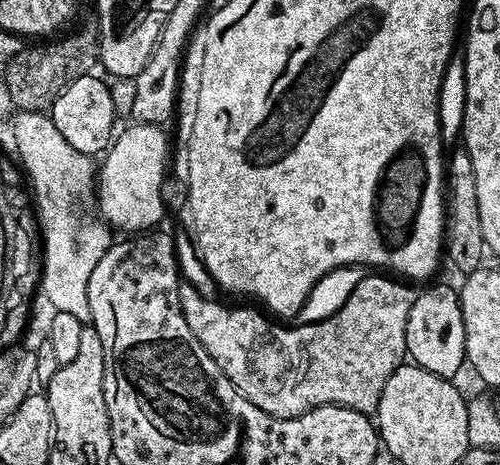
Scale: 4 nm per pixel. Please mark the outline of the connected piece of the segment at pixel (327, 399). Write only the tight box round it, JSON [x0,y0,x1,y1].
[178,273,418,419]

